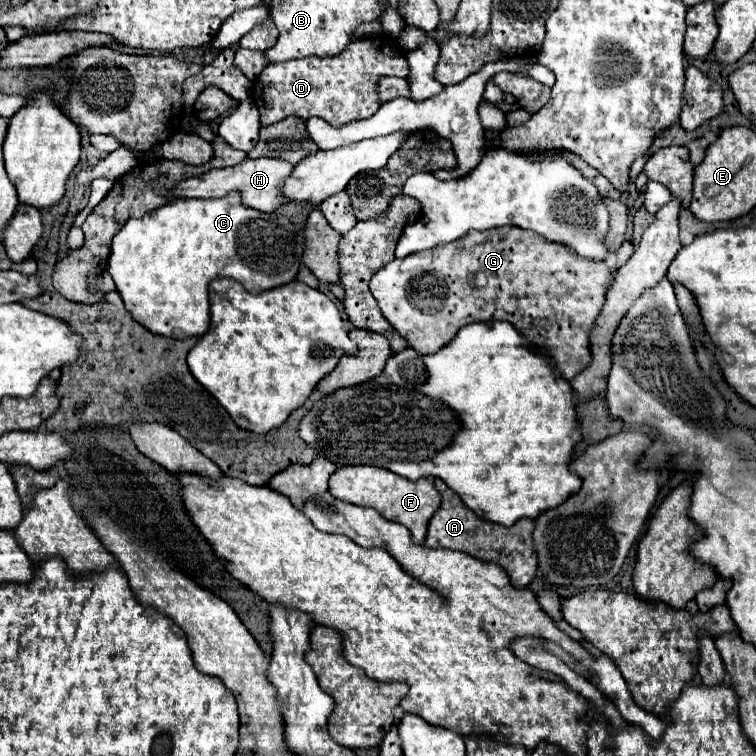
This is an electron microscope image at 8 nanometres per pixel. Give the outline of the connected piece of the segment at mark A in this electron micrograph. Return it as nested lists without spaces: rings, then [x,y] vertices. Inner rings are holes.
[[[440,478],[434,480],[434,486],[442,496],[442,504],[434,512],[434,516],[428,524],[428,534],[426,534],[424,544],[428,548],[450,548],[450,550],[466,552],[468,556],[482,560],[482,562],[494,562],[506,570],[514,588],[526,588],[534,580],[536,566],[538,566],[536,548],[532,544],[534,520],[522,518],[510,528],[496,524],[496,522],[488,522],[488,520],[476,516],[470,508],[466,508],[464,502],[460,500],[460,496],[456,496],[456,492],[452,492]]]

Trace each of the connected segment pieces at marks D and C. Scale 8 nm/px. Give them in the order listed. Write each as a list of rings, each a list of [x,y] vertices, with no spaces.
[[[384,36],[374,40],[354,40],[336,56],[308,56],[268,64],[260,74],[260,86],[258,78],[254,82],[256,92],[252,86],[252,98],[260,110],[262,126],[280,122],[288,116],[298,116],[302,120],[318,116],[328,124],[342,128],[344,124],[372,116],[380,108],[376,92],[376,82],[380,76],[408,76],[408,62],[404,54],[394,52],[394,46]]]
[[[232,192],[218,200],[176,198],[142,218],[130,218],[114,236],[108,258],[108,272],[114,278],[126,308],[142,326],[154,334],[170,338],[202,336],[210,328],[208,284],[214,278],[234,278],[252,294],[278,288],[296,278],[302,264],[302,244],[296,242],[296,228],[282,228],[274,214],[266,214],[242,204],[240,194]]]

